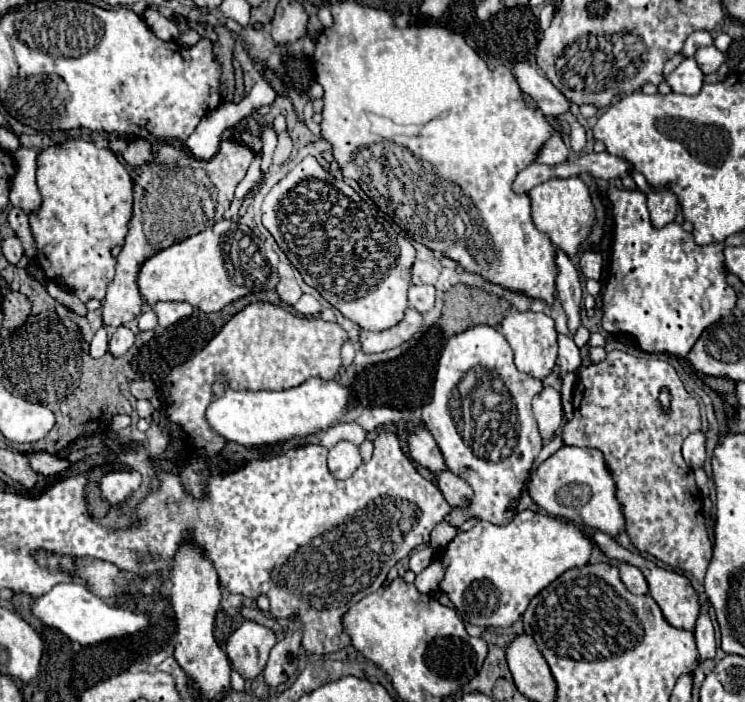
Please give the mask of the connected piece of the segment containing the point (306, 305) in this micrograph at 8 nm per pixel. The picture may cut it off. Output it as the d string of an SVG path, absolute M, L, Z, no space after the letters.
M305 295L305 299L299 299L299 303L295 305L295 309L297 309L301 315L305 315L305 317L315 317L315 315L319 315L321 305L319 305L319 301L313 299L311 295Z

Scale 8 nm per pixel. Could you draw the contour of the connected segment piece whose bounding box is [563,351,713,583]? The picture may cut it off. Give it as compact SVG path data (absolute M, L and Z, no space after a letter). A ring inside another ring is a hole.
M609 351L603 363L589 365L579 371L573 389L573 419L567 421L563 427L563 441L565 445L593 447L605 455L605 461L617 485L617 499L623 505L631 543L641 553L649 553L671 567L683 569L691 573L699 583L703 583L713 543L709 539L701 513L701 495L695 485L693 469L683 461L681 455L683 439L699 429L701 419L697 401L685 391L679 375L667 361L639 359L623 351ZM661 387L667 387L673 395L669 411L661 411L657 403Z

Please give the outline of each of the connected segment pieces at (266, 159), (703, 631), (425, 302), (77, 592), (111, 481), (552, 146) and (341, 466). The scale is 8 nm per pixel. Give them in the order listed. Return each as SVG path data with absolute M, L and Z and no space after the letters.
M263 127L261 141L263 141L263 163L261 163L261 171L265 173L267 167L272 163L273 151L275 151L275 145L277 145L277 135L273 133L271 127Z
M701 607L701 615L697 619L695 627L695 641L697 641L697 651L699 651L699 661L709 661L715 657L717 645L715 645L715 635L713 635L713 625L709 621L707 609Z
M411 285L409 289L409 307L419 313L431 311L435 305L435 287L433 285Z
M59 583L51 591L39 595L31 611L37 619L41 619L45 625L59 629L63 635L67 635L71 641L77 641L81 645L93 645L105 639L121 639L125 635L133 635L139 631L145 631L149 625L149 617L133 611L125 611L115 605L107 605L103 599L89 593L79 583Z
M111 471L99 479L101 495L109 501L111 507L119 507L119 513L123 513L121 503L133 491L137 491L139 485L141 485L141 475L137 471Z
M555 131L551 135L551 139L543 145L543 149L539 151L537 155L537 163L547 163L547 165L557 165L557 163L563 163L569 155L569 149L567 145L563 143L563 137Z
M341 441L335 447L329 449L329 457L327 457L327 465L329 471L335 479L347 479L355 473L355 469L361 465L361 455L359 455L359 447L349 443L349 441Z

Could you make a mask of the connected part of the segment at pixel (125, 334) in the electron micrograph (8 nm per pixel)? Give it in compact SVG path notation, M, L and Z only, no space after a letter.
M125 325L117 327L115 333L109 339L109 351L111 351L111 355L121 357L123 353L127 353L127 349L133 345L133 341L135 341L135 335L133 335L131 329L127 329Z

